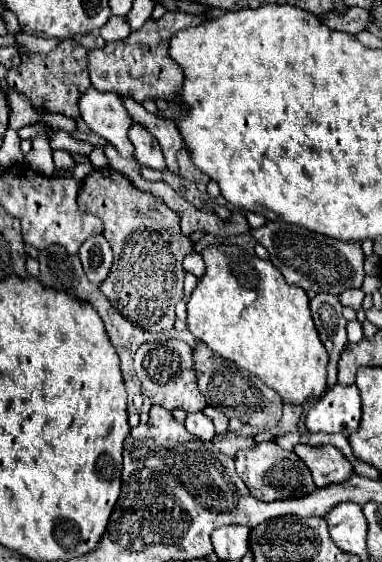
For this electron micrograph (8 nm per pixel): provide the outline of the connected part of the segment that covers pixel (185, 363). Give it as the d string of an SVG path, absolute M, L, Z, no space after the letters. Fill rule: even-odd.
M168 339L168 341L148 341L140 345L134 355L134 367L136 367L136 377L142 385L142 391L152 405L160 405L168 411L184 409L186 413L204 409L206 401L196 387L196 375L192 367L192 349L184 341Z

